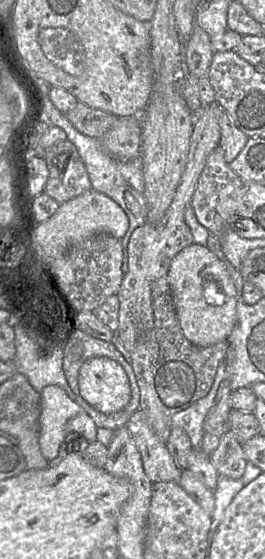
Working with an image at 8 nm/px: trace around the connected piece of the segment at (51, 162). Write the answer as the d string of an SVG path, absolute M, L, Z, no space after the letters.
M69 140L53 145L44 159L49 170L44 193L59 204L93 189L85 164Z

